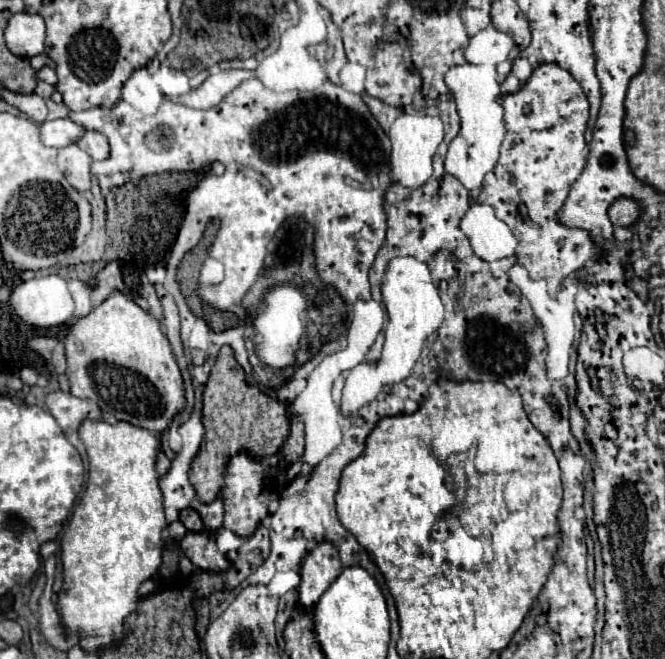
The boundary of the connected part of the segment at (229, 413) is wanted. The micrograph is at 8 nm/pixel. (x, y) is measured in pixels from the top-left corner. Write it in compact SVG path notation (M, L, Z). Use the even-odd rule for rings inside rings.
M229 345L221 347L219 357L209 373L209 381L203 391L203 423L205 423L205 441L195 461L191 463L191 485L197 495L207 503L213 501L223 483L223 459L237 455L237 451L247 449L255 459L275 455L285 439L289 437L291 413L289 405L279 401L277 397L265 395L259 387L247 383L245 371L235 361L233 349Z

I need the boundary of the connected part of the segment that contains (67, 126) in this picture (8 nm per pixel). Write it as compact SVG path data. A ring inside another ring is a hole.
M69 117L45 121L41 125L43 143L49 147L67 147L71 143L77 143L81 135L83 135L83 127L73 123Z

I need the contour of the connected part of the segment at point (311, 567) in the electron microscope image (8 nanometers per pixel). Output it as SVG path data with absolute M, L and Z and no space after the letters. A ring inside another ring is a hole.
M321 541L301 563L301 585L299 585L299 601L305 609L311 609L313 603L325 593L325 589L335 581L341 573L343 565L339 553L331 541Z

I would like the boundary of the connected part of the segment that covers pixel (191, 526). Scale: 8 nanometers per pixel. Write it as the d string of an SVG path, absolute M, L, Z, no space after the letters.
M183 509L179 513L179 521L189 529L189 531L201 531L203 529L203 521L199 517L199 513L195 509Z

